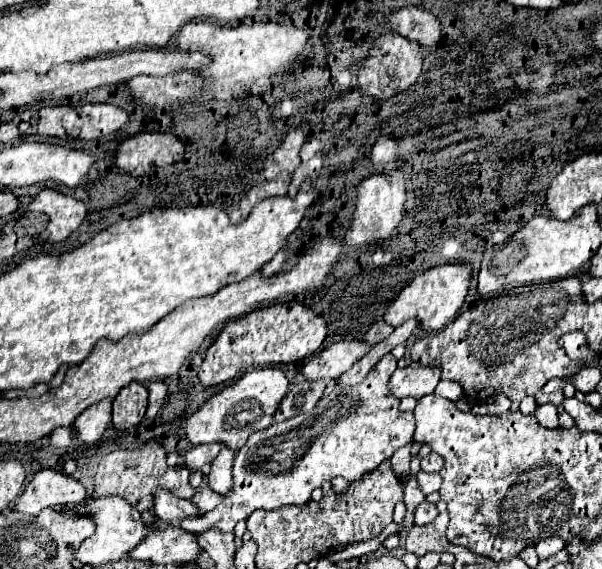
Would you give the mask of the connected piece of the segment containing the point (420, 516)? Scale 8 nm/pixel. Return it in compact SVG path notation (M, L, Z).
M422 502L422 504L416 508L416 512L414 512L414 522L416 522L416 524L426 524L426 522L430 522L436 514L438 514L438 512L436 512L436 506L434 506L434 504Z

